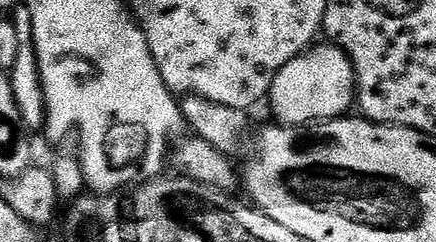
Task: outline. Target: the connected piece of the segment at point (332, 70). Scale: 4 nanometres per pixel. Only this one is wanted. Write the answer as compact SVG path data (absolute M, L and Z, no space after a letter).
M311 45L305 54L292 59L276 76L268 95L268 103L274 109L279 123L291 128L299 128L305 122L318 122L340 118L347 113L349 106L356 102L356 79L354 66L339 46Z

